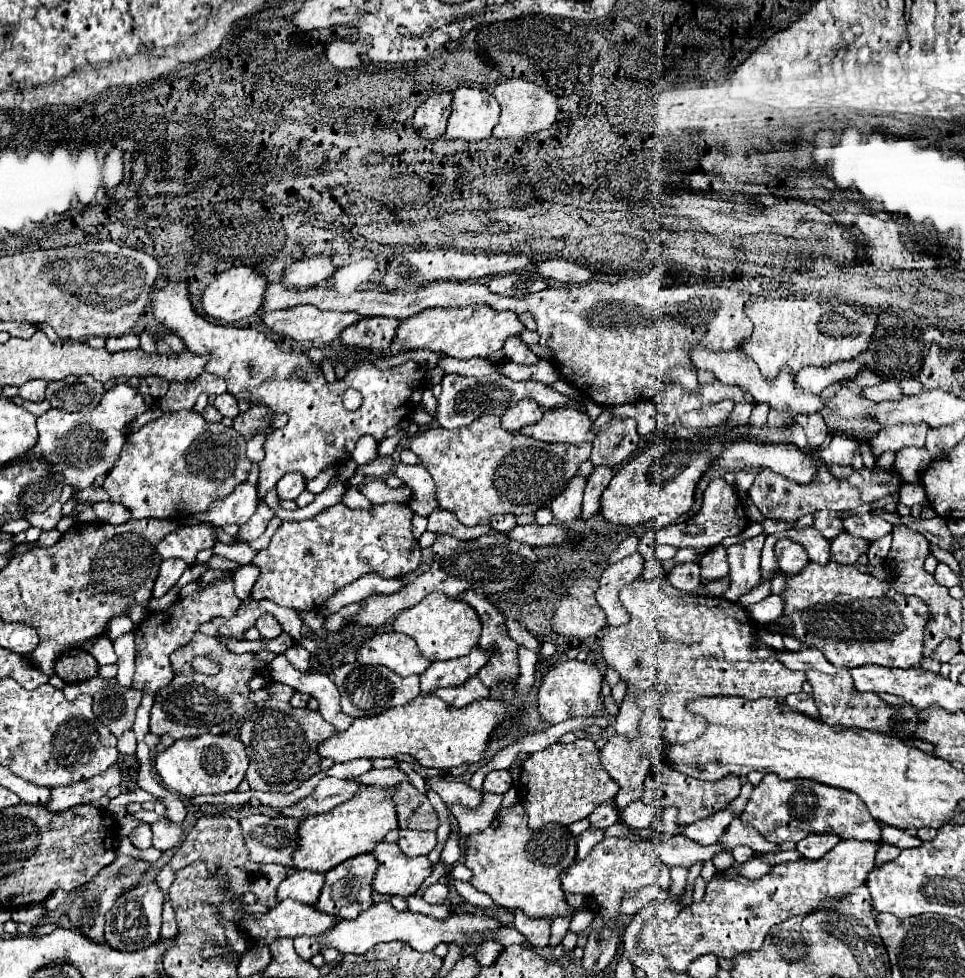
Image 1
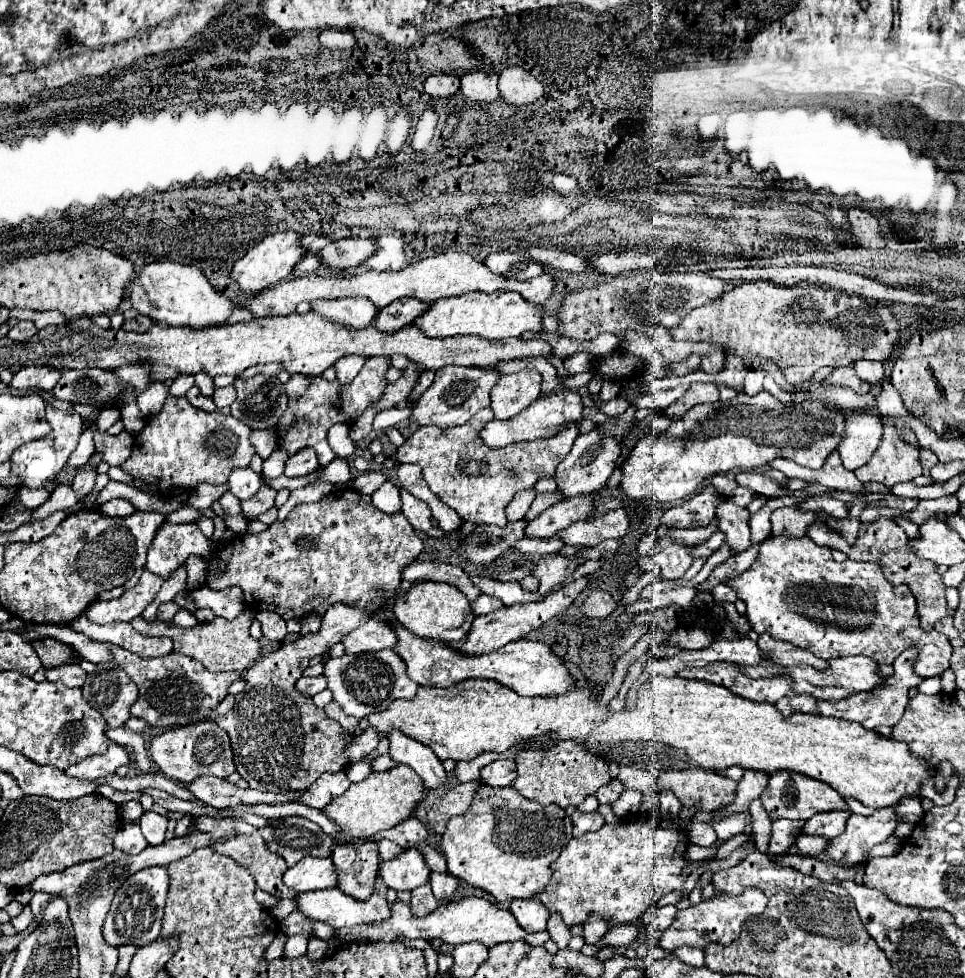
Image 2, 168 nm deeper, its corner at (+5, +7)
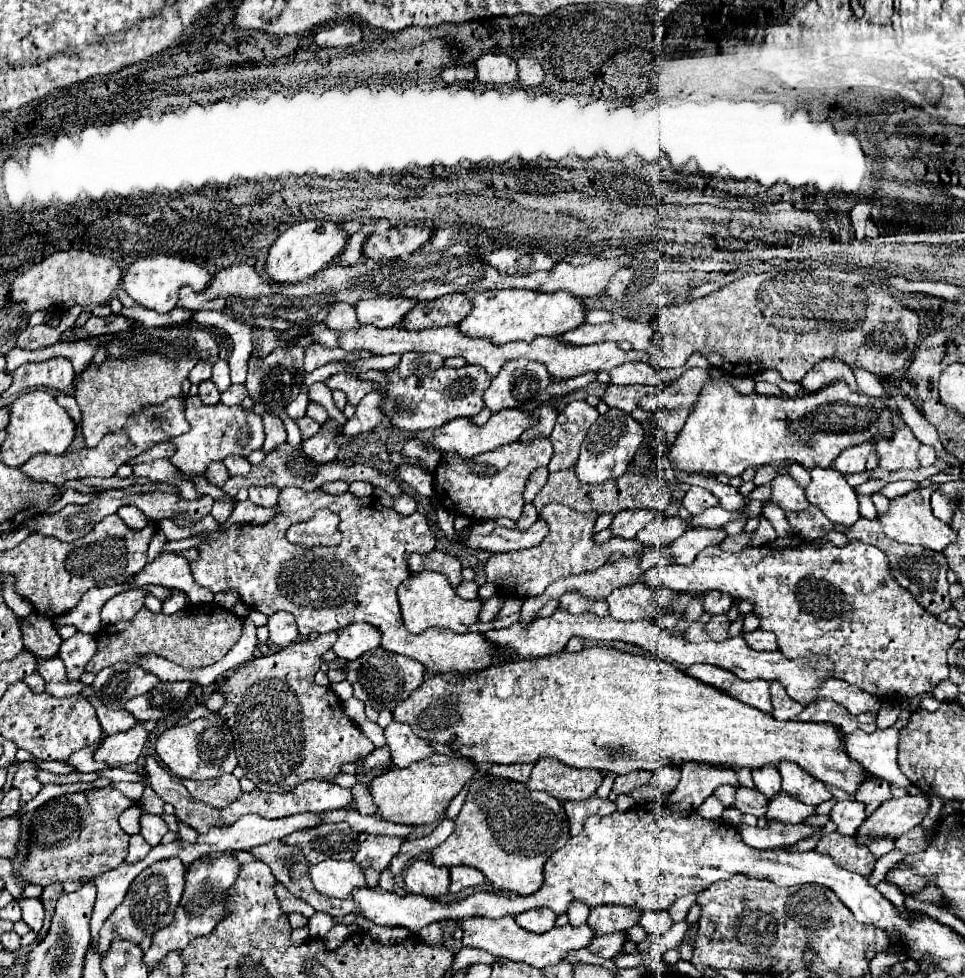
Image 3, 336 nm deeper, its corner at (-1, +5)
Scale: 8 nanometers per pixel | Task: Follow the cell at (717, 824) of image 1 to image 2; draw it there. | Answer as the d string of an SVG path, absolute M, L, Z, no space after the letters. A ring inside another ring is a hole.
M744 771L742 781L738 783L738 793L736 793L736 803L732 803L732 807L722 807L718 809L718 813L714 815L714 819L710 821L710 825L714 825L718 819L722 819L724 815L730 813L740 813L740 811L748 811L750 801L758 799L762 795L762 791L768 785L770 775L764 775L760 771Z

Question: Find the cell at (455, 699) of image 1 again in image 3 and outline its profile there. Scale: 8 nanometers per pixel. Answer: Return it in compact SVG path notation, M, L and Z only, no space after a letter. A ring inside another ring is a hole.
M286 487L280 491L280 499L278 499L278 507L280 513L276 519L272 519L266 525L248 525L248 523L236 523L228 529L220 529L218 523L214 521L212 515L202 517L202 521L194 523L192 527L180 527L174 521L166 519L160 521L158 527L162 529L162 533L166 535L168 541L178 541L190 535L198 535L198 533L208 533L206 541L202 545L198 545L200 549L200 557L198 561L190 563L194 581L202 587L208 587L212 593L222 593L222 591L238 591L242 601L246 605L250 605L252 609L262 611L264 615L272 615L276 611L288 611L294 615L298 631L302 637L310 635L310 633L330 633L330 631L338 631L346 625L352 623L370 623L374 625L380 633L382 633L382 647L386 651L392 653L400 653L406 655L410 659L416 659L424 665L424 669L430 675L442 675L442 673L462 673L468 675L472 671L478 671L482 667L490 667L490 665L502 665L506 661L518 661L520 657L508 649L508 647L498 647L492 645L490 641L484 639L484 635L480 633L452 633L448 629L440 629L440 627L430 627L424 633L412 635L406 631L402 617L400 617L400 609L396 607L398 603L398 585L402 581L406 581L410 577L410 567L406 565L406 555L414 555L414 553L430 553L434 549L434 533L430 531L426 519L422 513L414 513L414 515L398 515L394 509L384 507L378 497L370 495L370 497L354 497L350 491L342 493L342 495L326 495L320 489L308 493L302 491L298 487ZM320 509L330 509L332 513L336 513L340 517L340 533L342 533L342 541L338 547L318 547L318 549L306 549L306 547L298 547L286 541L286 531L290 525L294 523L302 523L308 521L316 511Z

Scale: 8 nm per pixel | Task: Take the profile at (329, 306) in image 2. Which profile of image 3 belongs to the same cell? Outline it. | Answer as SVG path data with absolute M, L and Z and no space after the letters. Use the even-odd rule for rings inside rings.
M394 297L394 299L360 299L354 309L362 325L370 323L374 327L394 327L402 317L416 305L414 299Z

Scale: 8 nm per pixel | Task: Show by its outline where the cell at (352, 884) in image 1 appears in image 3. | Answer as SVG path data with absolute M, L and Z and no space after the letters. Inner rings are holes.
M362 833L358 837L358 853L354 855L354 861L362 867L368 889L378 887L380 873L388 869L390 859L398 853L404 839L400 837L382 837L382 835L366 835Z

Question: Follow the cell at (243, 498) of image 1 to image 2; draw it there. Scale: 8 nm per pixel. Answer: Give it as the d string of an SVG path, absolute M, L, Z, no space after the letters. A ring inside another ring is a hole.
M240 467L240 469L232 469L228 483L230 483L230 493L234 493L240 501L244 501L260 489L262 479L250 467Z

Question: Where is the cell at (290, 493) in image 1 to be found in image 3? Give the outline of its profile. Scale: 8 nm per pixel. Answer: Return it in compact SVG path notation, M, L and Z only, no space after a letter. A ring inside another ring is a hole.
M328 421L326 425L322 425L320 433L302 441L302 451L306 453L306 457L310 457L312 461L322 463L330 463L336 459L338 453L338 445L334 443L334 435L340 431L340 427L334 421Z

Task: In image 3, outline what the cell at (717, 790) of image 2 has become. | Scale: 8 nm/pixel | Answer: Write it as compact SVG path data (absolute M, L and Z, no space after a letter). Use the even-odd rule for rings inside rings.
M746 787L736 789L734 807L740 809L742 813L750 813L750 815L760 817L762 813L766 813L766 803L768 803L768 799L760 791L746 789Z

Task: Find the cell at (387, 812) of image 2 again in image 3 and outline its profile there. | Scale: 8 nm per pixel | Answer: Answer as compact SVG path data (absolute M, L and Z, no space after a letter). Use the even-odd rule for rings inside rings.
M440 753L416 761L406 769L390 767L386 773L374 777L370 783L370 795L376 805L376 815L380 819L412 827L434 823L446 813L452 797L464 787L464 783L474 775L474 771L476 765L470 759L464 759L460 755L446 757Z

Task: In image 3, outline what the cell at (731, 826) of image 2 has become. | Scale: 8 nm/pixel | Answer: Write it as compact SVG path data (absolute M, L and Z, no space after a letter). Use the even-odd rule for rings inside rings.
M778 793L778 797L768 801L768 809L764 813L766 821L782 821L782 823L800 823L802 819L814 815L814 807L800 803L788 793Z

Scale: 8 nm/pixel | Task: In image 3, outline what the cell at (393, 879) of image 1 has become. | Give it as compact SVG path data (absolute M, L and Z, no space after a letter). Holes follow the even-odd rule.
M416 859L408 865L404 875L406 891L418 893L424 897L440 897L448 893L450 871L446 867L436 867L430 861Z

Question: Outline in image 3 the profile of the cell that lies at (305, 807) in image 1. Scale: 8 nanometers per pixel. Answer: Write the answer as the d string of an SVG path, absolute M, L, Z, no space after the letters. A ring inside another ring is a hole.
M222 775L206 781L194 781L194 779L180 779L180 781L184 783L184 787L192 797L216 809L226 809L226 805L238 799L240 793L240 783L234 775Z

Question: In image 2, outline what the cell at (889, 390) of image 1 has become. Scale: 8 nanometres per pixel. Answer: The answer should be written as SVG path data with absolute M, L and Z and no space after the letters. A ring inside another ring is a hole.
M836 367L826 379L824 379L826 385L834 385L834 387L850 387L852 391L864 395L870 391L870 385L866 381L862 381L854 367Z

